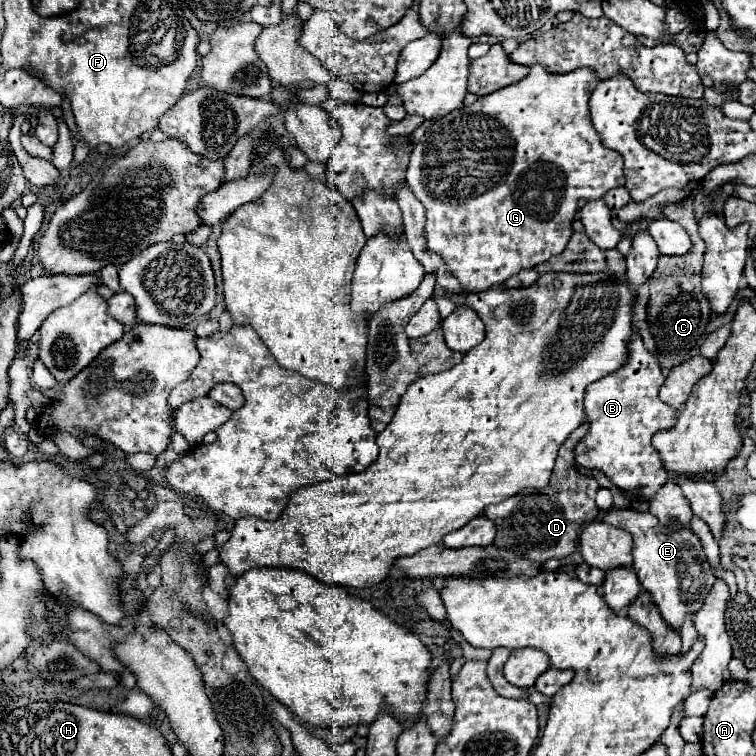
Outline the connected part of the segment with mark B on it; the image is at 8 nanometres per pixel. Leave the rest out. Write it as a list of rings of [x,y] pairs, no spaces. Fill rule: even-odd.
[[[634,330],[628,340],[626,362],[616,372],[610,372],[608,376],[592,382],[586,388],[584,422],[588,422],[590,428],[588,428],[586,436],[574,448],[576,464],[582,468],[588,468],[588,470],[594,470],[594,468],[602,470],[606,474],[606,478],[610,478],[612,484],[624,492],[630,492],[630,494],[636,494],[642,498],[654,498],[656,492],[666,484],[668,474],[664,474],[664,470],[660,468],[660,456],[656,456],[656,450],[652,448],[652,436],[660,430],[672,430],[678,420],[678,412],[658,398],[658,390],[664,384],[664,380],[666,378],[662,374],[658,360],[644,348],[642,336]]]

